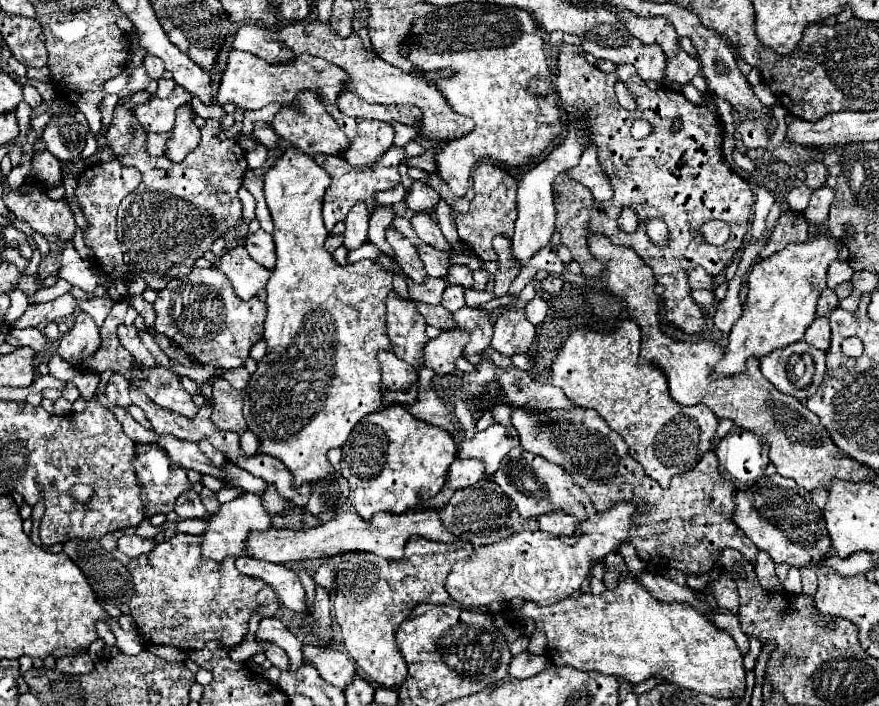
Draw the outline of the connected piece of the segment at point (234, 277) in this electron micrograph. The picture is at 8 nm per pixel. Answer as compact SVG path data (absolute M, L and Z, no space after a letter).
M235 247L221 255L217 269L229 277L237 297L245 301L263 291L271 277L271 271L253 261L245 247Z

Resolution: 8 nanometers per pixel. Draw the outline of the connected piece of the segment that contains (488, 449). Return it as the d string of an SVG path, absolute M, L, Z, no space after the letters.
M491 425L489 429L477 433L473 439L461 443L459 459L481 459L487 465L487 473L495 473L501 459L517 447L517 429L513 425Z

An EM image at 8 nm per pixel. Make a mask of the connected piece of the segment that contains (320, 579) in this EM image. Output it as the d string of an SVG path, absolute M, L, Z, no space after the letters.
M325 562L317 569L317 573L315 573L315 577L313 577L313 579L317 581L317 585L325 587L327 591L331 591L331 585L333 585L333 581L335 580L333 568L331 562Z

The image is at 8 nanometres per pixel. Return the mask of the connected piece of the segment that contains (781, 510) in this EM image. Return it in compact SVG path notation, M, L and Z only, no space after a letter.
M775 473L773 477L763 477L761 481L757 481L757 485L753 485L747 491L737 491L735 497L737 497L737 509L733 521L757 545L757 549L769 553L773 563L785 563L789 567L801 569L809 567L809 561L821 561L821 557L829 557L829 553L833 551L829 533L825 529L823 511L813 503L811 493L807 489L801 489L793 479Z

